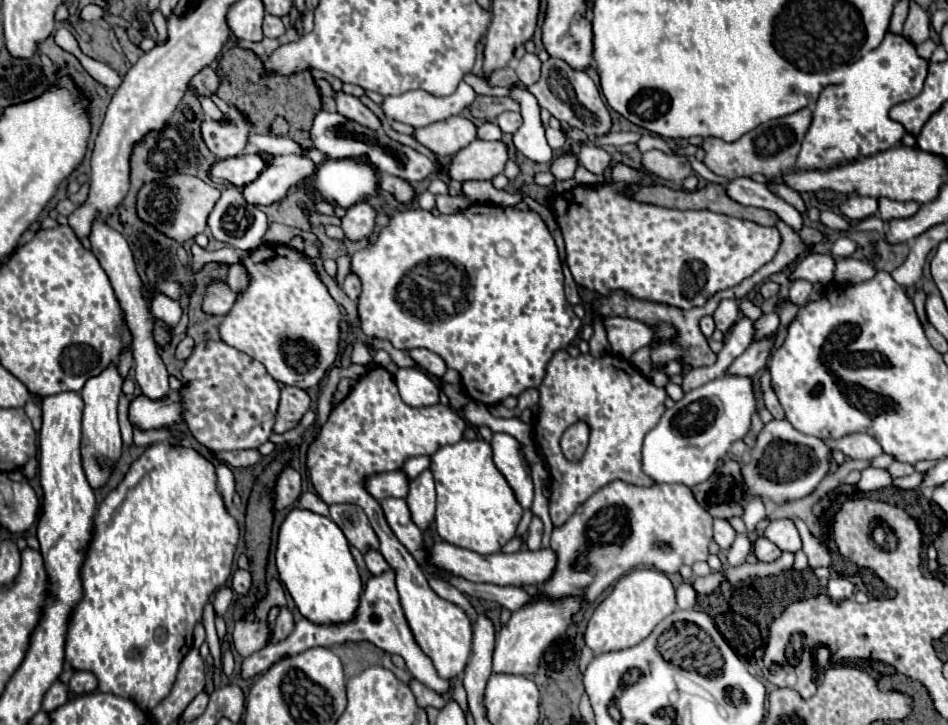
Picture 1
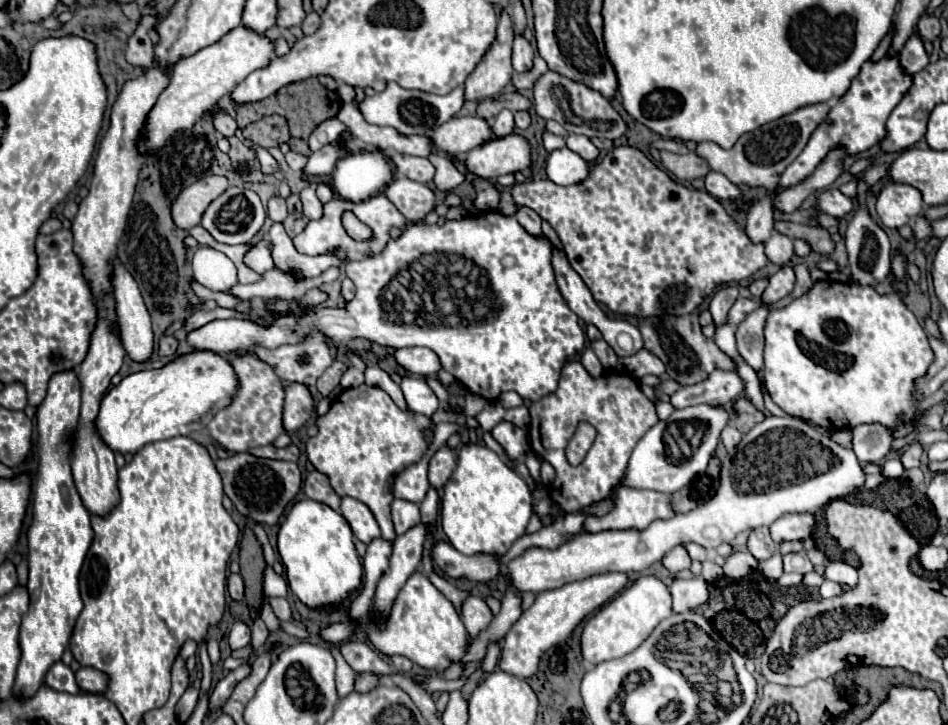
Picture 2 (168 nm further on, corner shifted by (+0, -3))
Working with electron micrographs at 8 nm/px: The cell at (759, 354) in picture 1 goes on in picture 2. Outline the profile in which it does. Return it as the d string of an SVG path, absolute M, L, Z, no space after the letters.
M715 370L711 378L699 382L695 386L683 386L671 396L673 408L689 408L697 404L711 404L711 406L729 406L733 398L743 392L743 382L739 374Z

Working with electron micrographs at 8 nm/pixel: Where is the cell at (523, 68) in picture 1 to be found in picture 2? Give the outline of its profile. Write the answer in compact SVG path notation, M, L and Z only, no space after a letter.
M515 32L515 42L513 42L513 68L517 72L525 72L529 70L533 64L533 46L529 44L529 40L521 34Z

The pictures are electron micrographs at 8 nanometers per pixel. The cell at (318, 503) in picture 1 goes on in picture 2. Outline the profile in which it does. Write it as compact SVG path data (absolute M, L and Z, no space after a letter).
M311 470L311 472L307 474L307 478L305 478L303 490L305 490L307 498L317 500L317 502L323 502L323 504L331 506L333 510L339 510L341 496L331 488L329 478L327 478L323 472L319 472L319 470Z

